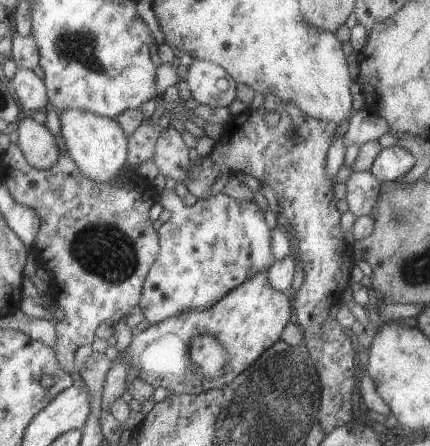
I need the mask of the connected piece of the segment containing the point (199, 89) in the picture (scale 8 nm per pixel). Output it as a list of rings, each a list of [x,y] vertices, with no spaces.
[[[194,60],[188,67],[185,81],[191,96],[213,109],[229,106],[236,99],[237,83],[216,63]]]

